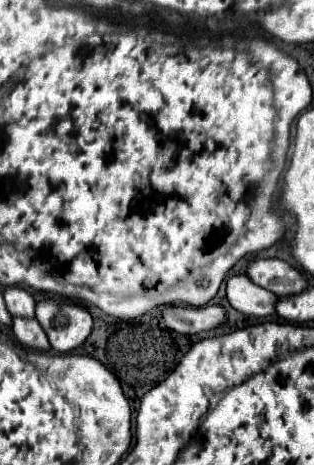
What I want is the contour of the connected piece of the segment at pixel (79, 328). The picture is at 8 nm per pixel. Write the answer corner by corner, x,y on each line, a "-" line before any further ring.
55,301
37,303
37,321
57,353
69,353
83,345
93,327
93,319
85,307
59,305

